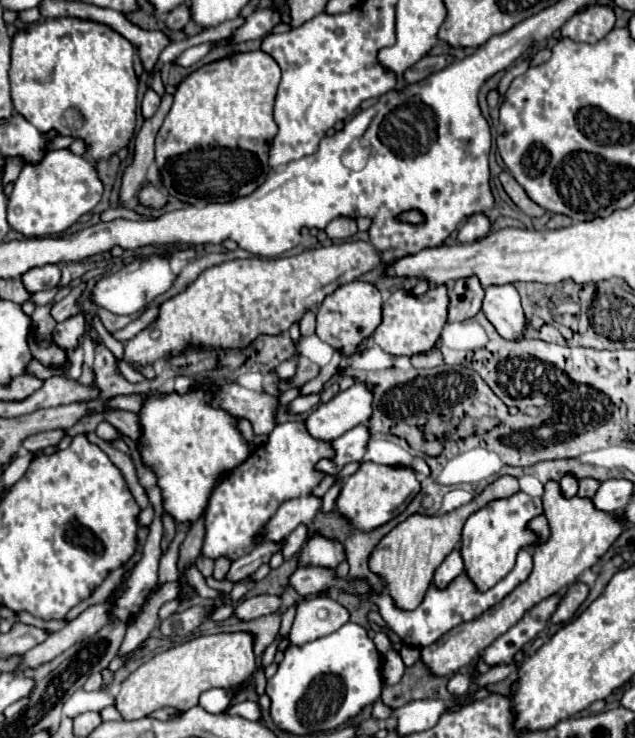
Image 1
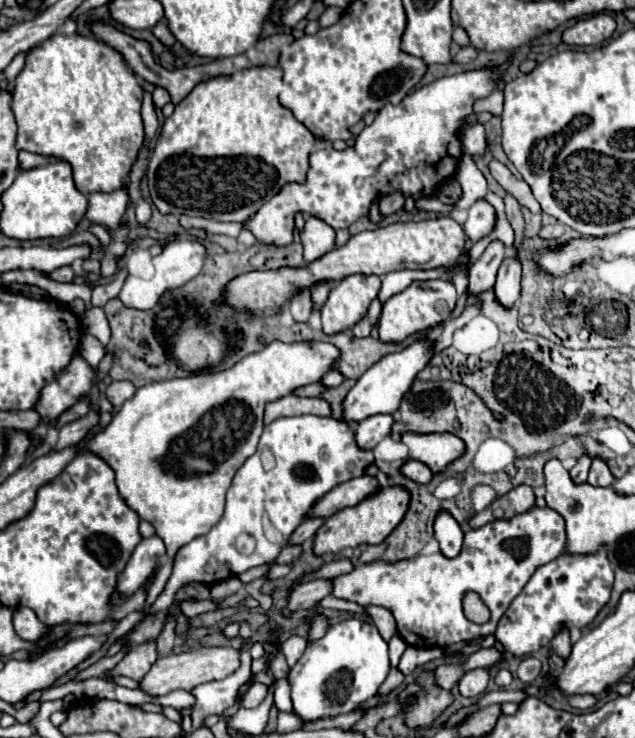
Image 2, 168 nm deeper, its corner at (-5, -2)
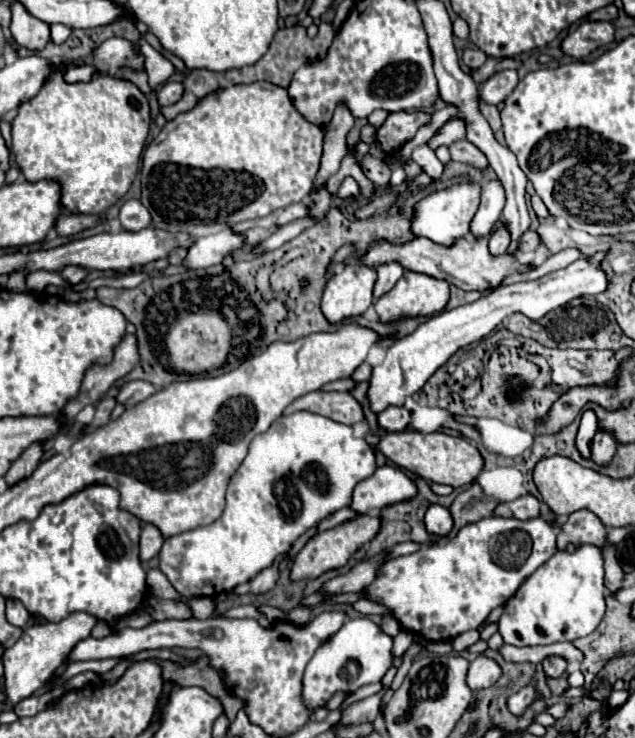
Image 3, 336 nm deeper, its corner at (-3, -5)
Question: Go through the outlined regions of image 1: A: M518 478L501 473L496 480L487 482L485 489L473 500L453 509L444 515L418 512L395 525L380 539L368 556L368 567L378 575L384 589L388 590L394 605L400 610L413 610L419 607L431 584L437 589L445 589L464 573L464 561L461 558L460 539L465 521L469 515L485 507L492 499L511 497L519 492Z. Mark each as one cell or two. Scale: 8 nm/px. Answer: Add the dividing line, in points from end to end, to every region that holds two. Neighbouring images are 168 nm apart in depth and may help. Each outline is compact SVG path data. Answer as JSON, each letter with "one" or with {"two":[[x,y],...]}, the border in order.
{"A":{"two":[[457,547],[436,567],[432,576],[432,583]]}}

